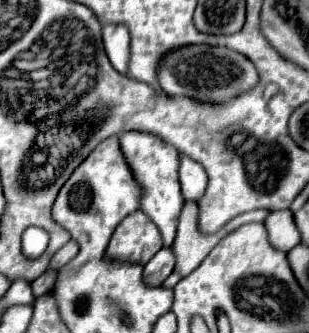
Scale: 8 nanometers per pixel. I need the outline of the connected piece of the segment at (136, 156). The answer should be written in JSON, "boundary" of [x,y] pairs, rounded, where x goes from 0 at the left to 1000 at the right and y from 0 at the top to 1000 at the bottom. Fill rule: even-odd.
{"boundary":[[[401,396],[388,408],[388,450],[427,511],[427,529],[453,571],[453,631],[492,655],[492,667],[511,679],[531,745],[550,745],[570,709],[576,649],[595,625],[595,589],[583,577],[576,547],[576,498],[583,498],[583,462],[550,444],[550,432],[511,420],[505,408],[485,408],[472,396]]]}

